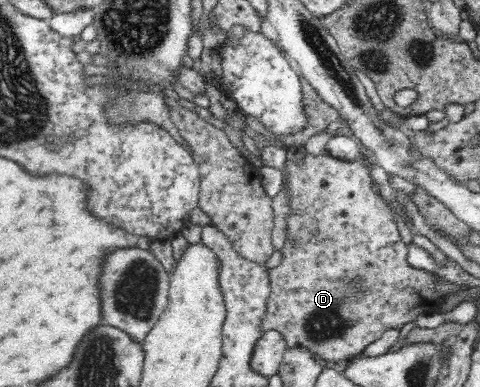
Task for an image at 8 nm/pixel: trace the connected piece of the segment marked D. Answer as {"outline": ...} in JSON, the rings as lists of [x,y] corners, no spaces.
{"outline":[[[308,153],[303,167],[297,167],[294,163],[286,162],[281,168],[284,182],[282,190],[289,192],[289,207],[291,211],[287,217],[285,244],[277,259],[269,265],[269,276],[271,276],[271,297],[269,297],[267,313],[263,319],[264,330],[277,330],[283,334],[287,348],[301,344],[309,347],[316,353],[316,356],[322,362],[339,362],[349,361],[349,359],[360,354],[367,345],[373,341],[381,339],[381,335],[387,329],[400,329],[408,322],[414,321],[419,315],[433,312],[438,308],[439,303],[444,300],[439,292],[435,292],[435,277],[425,269],[417,269],[407,262],[407,243],[403,242],[394,214],[383,202],[381,195],[373,191],[373,167],[374,158],[367,156],[358,156],[353,160],[342,160],[328,156],[313,156]]]}

